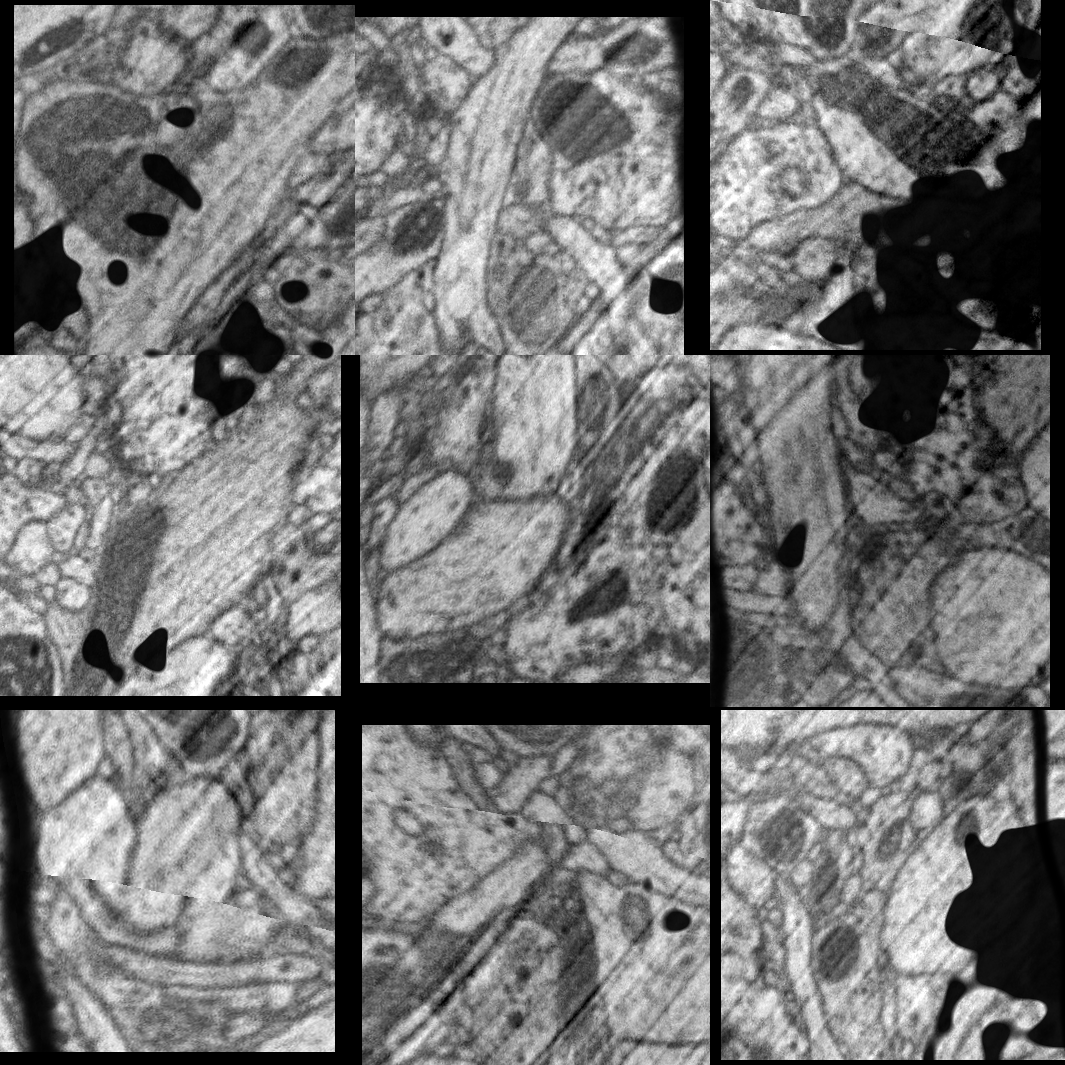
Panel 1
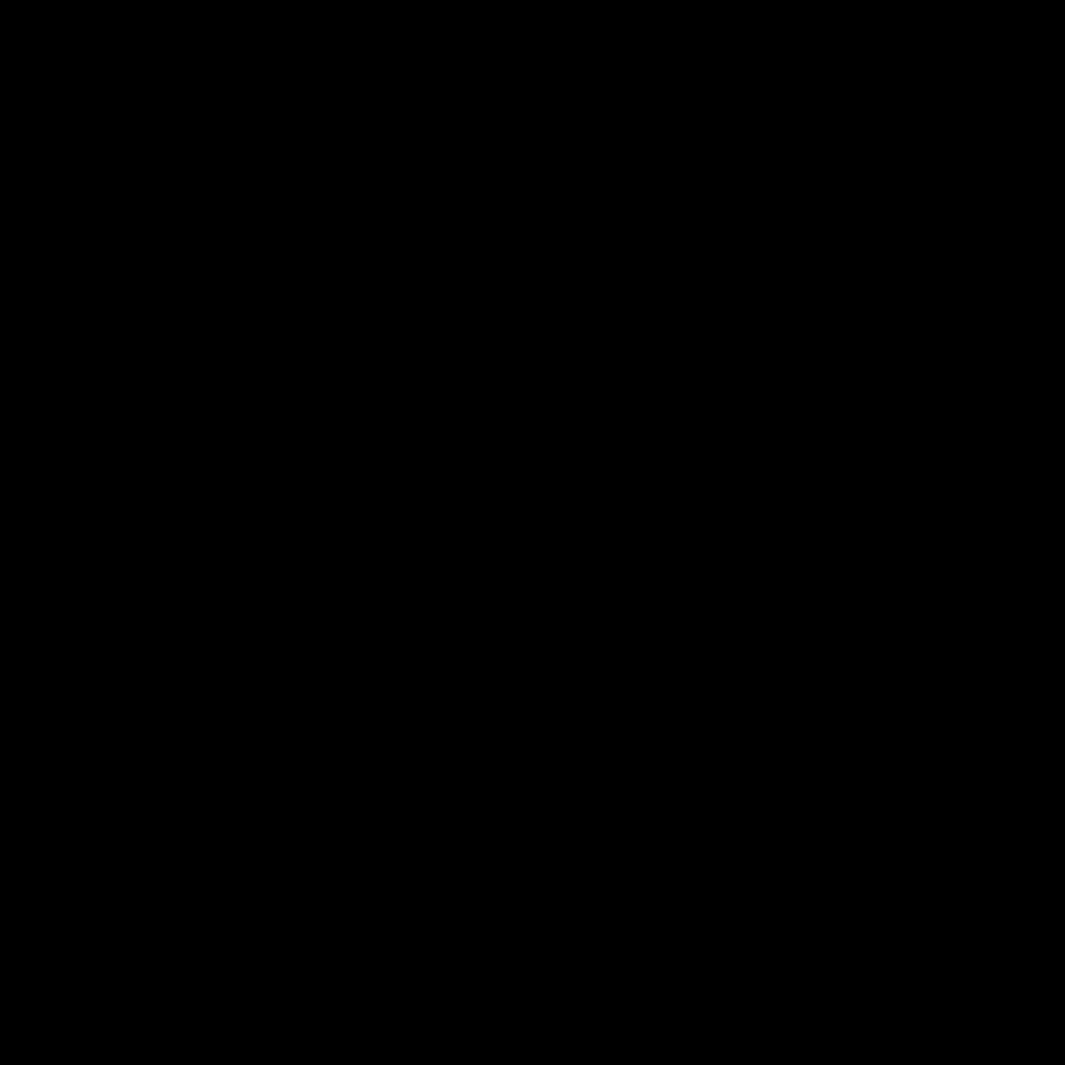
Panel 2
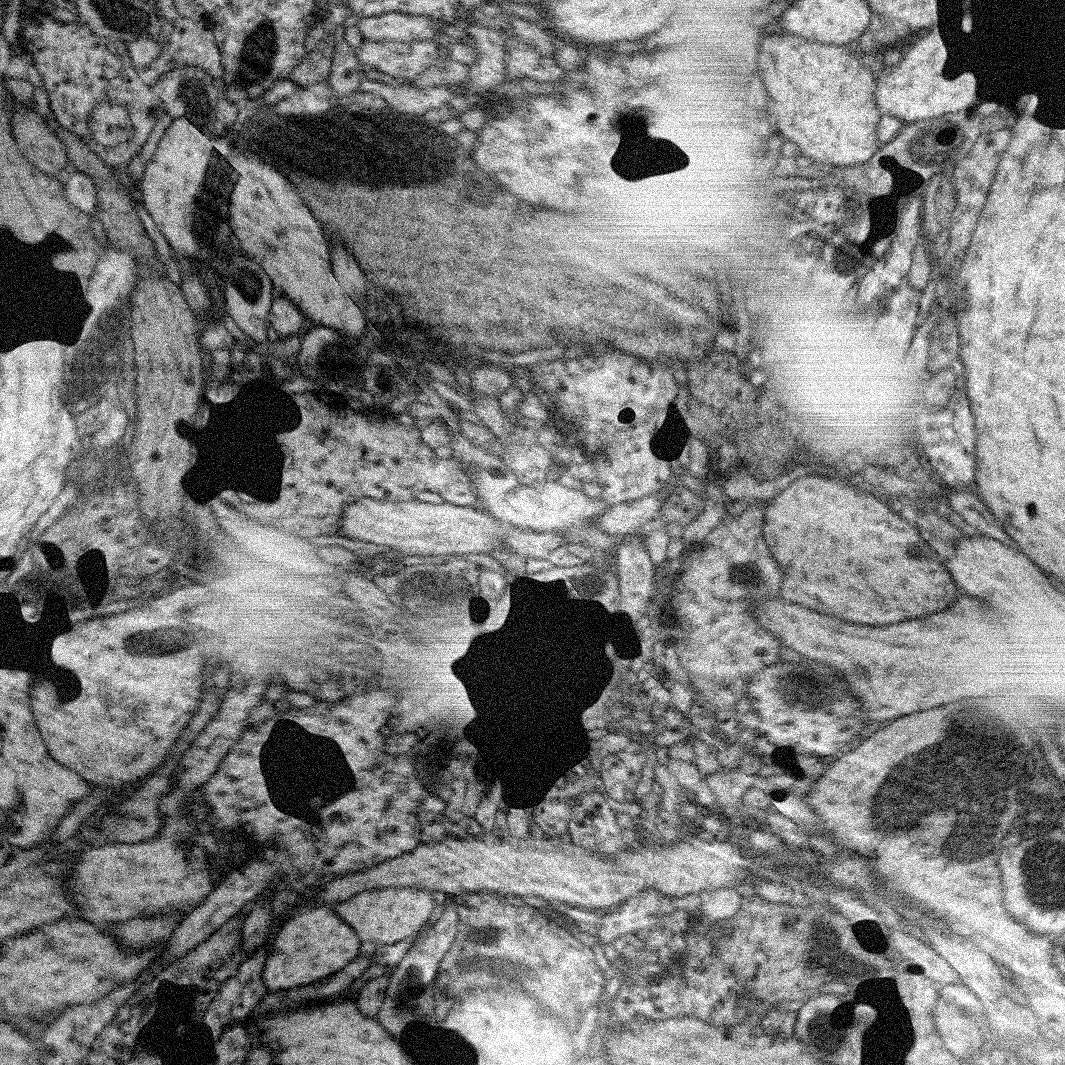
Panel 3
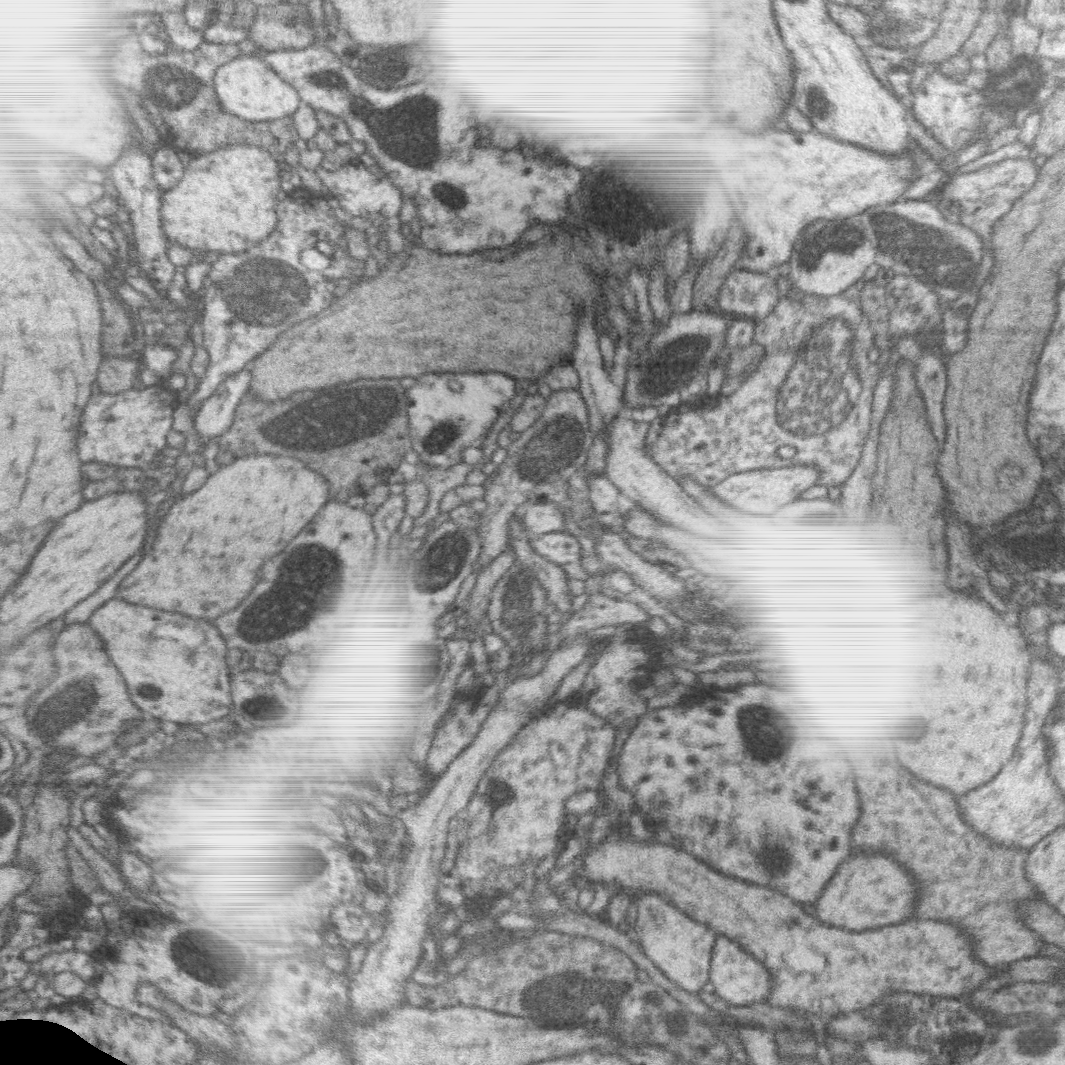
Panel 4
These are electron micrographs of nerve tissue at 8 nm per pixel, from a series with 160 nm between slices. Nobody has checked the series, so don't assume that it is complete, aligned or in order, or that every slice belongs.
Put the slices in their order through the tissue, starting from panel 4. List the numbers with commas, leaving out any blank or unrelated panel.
4, 3, 1

